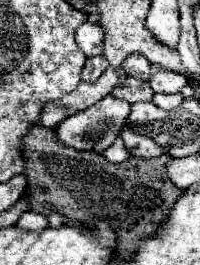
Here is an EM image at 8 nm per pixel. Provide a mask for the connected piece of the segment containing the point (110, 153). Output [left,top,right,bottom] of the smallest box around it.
[101,137,131,163]

